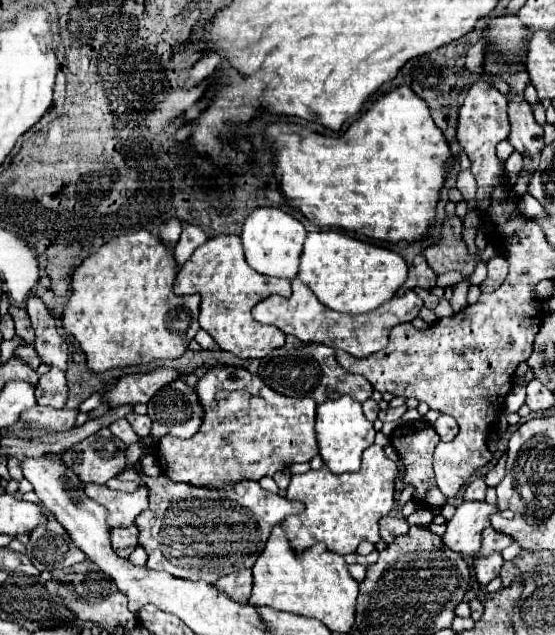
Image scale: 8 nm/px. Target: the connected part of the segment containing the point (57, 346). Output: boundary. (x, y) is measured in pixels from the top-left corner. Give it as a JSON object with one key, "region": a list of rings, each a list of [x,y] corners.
{"region":[[[39,297],[27,299],[27,311],[31,317],[31,325],[35,329],[35,351],[39,359],[51,367],[59,367],[61,371],[67,369],[67,343],[55,329],[55,319],[43,305]]]}

